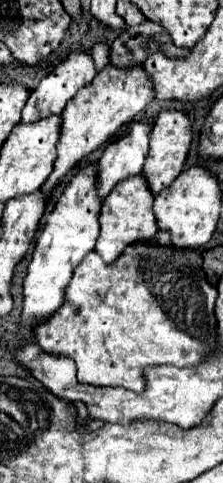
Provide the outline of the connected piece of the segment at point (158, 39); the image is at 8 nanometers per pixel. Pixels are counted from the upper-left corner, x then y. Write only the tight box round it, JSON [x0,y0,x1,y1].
[110,21,188,69]

